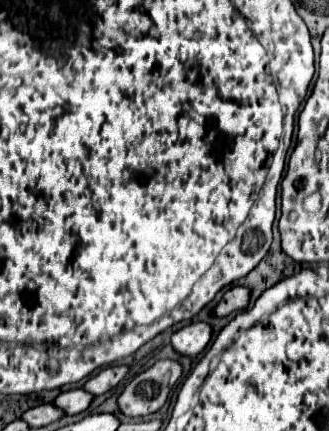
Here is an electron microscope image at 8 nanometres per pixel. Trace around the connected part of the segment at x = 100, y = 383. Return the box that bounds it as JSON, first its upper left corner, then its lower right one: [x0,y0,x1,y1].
[82,366,128,396]

